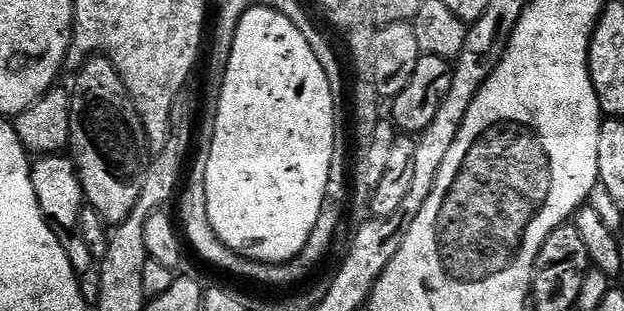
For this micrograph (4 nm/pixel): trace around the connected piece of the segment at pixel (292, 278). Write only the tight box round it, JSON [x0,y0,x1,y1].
[176,192,343,286]

